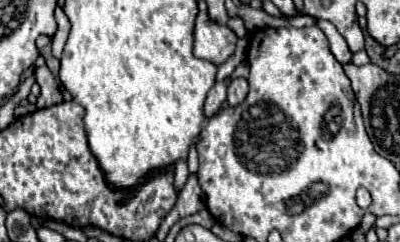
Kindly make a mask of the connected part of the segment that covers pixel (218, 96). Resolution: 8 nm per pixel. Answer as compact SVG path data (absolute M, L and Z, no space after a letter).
M229 79L217 81L217 83L213 85L213 89L209 91L209 95L207 95L207 101L205 101L205 115L207 115L207 117L213 117L213 113L215 113L215 111L221 107L221 103L225 101L227 83L229 83Z

